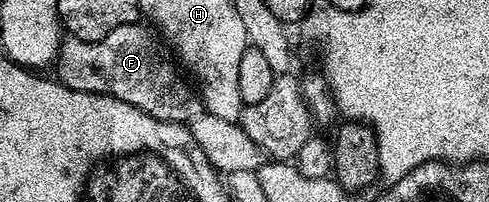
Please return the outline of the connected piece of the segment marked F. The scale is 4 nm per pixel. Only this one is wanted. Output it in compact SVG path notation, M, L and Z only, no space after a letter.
M130 22L108 32L108 36L99 42L63 37L56 59L57 81L80 92L110 94L116 100L124 100L148 116L165 122L190 124L203 115L203 101L194 90L190 91L189 84L178 75L179 67L173 62L174 67L162 55L153 33L155 31L149 25Z

